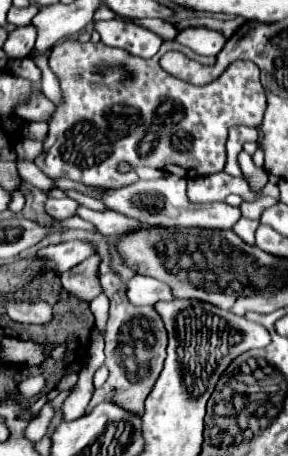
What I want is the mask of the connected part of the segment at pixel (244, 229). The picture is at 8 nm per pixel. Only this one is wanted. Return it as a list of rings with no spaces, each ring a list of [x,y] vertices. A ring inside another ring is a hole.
[[[241,217],[240,220],[234,225],[233,231],[240,237],[246,244],[255,244],[255,232],[259,226],[259,220],[249,220],[248,218]]]

